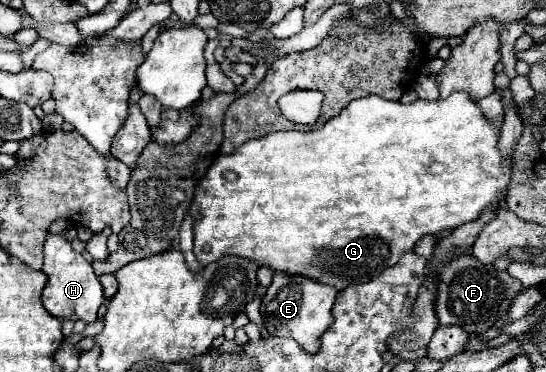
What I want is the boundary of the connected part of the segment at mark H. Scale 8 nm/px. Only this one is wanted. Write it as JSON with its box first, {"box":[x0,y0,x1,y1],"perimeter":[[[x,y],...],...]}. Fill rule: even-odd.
{"box":[43,234,103,322],"perimeter":[[[47,234],[43,256],[43,272],[47,274],[47,284],[43,288],[43,306],[47,312],[57,318],[93,322],[97,318],[99,306],[103,304],[103,288],[99,278],[93,274],[91,264],[83,258],[83,254],[71,248],[71,242],[63,234]]]}

